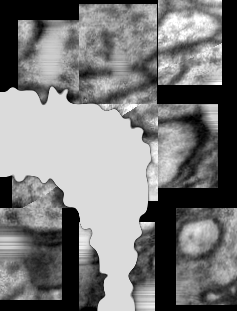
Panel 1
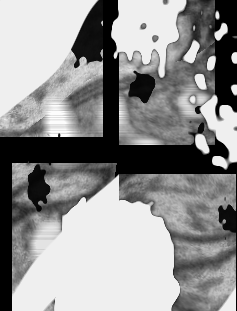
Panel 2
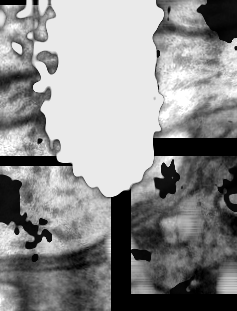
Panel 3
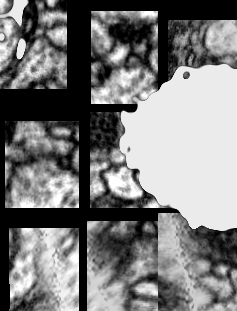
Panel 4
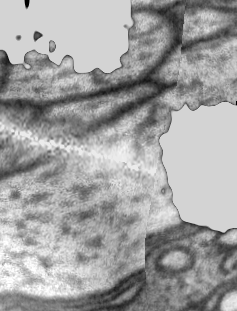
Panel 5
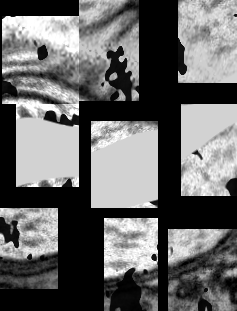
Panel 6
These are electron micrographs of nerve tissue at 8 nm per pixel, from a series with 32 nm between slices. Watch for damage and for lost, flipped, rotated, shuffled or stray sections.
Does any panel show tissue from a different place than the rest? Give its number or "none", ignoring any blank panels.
4

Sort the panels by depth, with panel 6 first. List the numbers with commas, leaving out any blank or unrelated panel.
6, 5, 2, 1, 3

